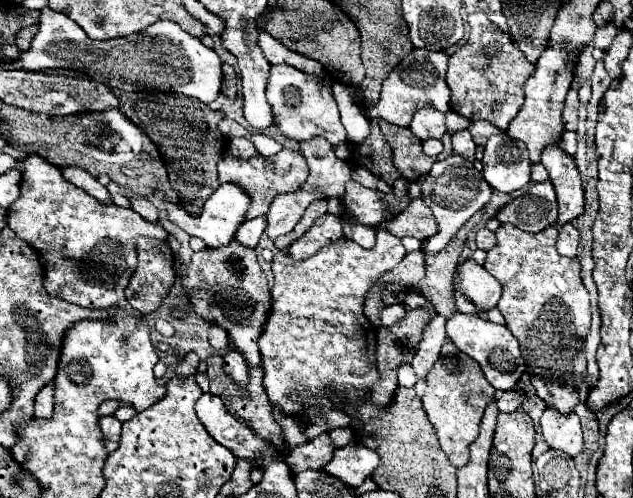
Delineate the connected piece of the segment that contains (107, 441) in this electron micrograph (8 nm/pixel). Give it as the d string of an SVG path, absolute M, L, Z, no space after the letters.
M108 415L108 417L100 417L100 427L102 427L102 433L104 433L104 445L112 453L118 447L122 423L114 415Z

